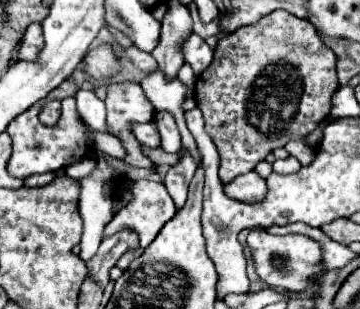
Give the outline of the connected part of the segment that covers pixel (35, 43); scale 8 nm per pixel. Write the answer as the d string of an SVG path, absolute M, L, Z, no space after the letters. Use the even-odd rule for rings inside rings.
M33 23L27 29L27 35L23 37L19 51L17 51L17 59L35 59L35 55L39 55L39 51L43 49L43 33L41 33L41 25Z

